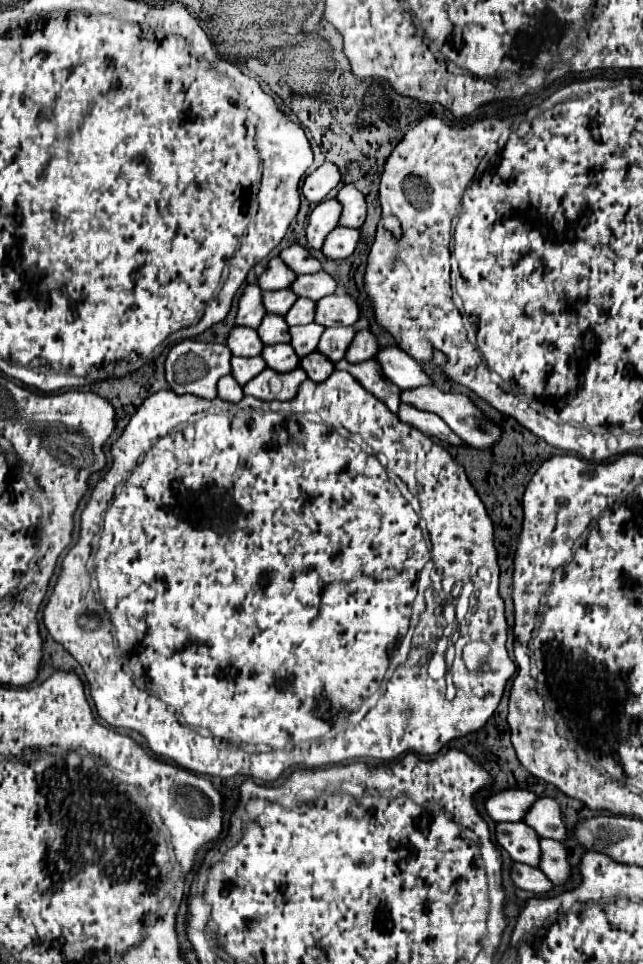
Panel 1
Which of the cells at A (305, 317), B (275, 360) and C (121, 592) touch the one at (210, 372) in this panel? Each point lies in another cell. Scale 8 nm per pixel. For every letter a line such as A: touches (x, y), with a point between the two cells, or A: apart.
A: apart
B: apart
C: touches (188, 393)

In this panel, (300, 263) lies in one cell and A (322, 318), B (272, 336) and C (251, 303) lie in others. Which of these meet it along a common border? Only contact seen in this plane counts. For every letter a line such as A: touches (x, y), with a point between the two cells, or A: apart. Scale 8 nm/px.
A: apart
B: apart
C: apart

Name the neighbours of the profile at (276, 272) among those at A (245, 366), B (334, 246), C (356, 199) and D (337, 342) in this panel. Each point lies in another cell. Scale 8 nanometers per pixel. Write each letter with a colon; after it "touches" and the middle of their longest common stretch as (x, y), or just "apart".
A: apart
B: apart
C: apart
D: apart

